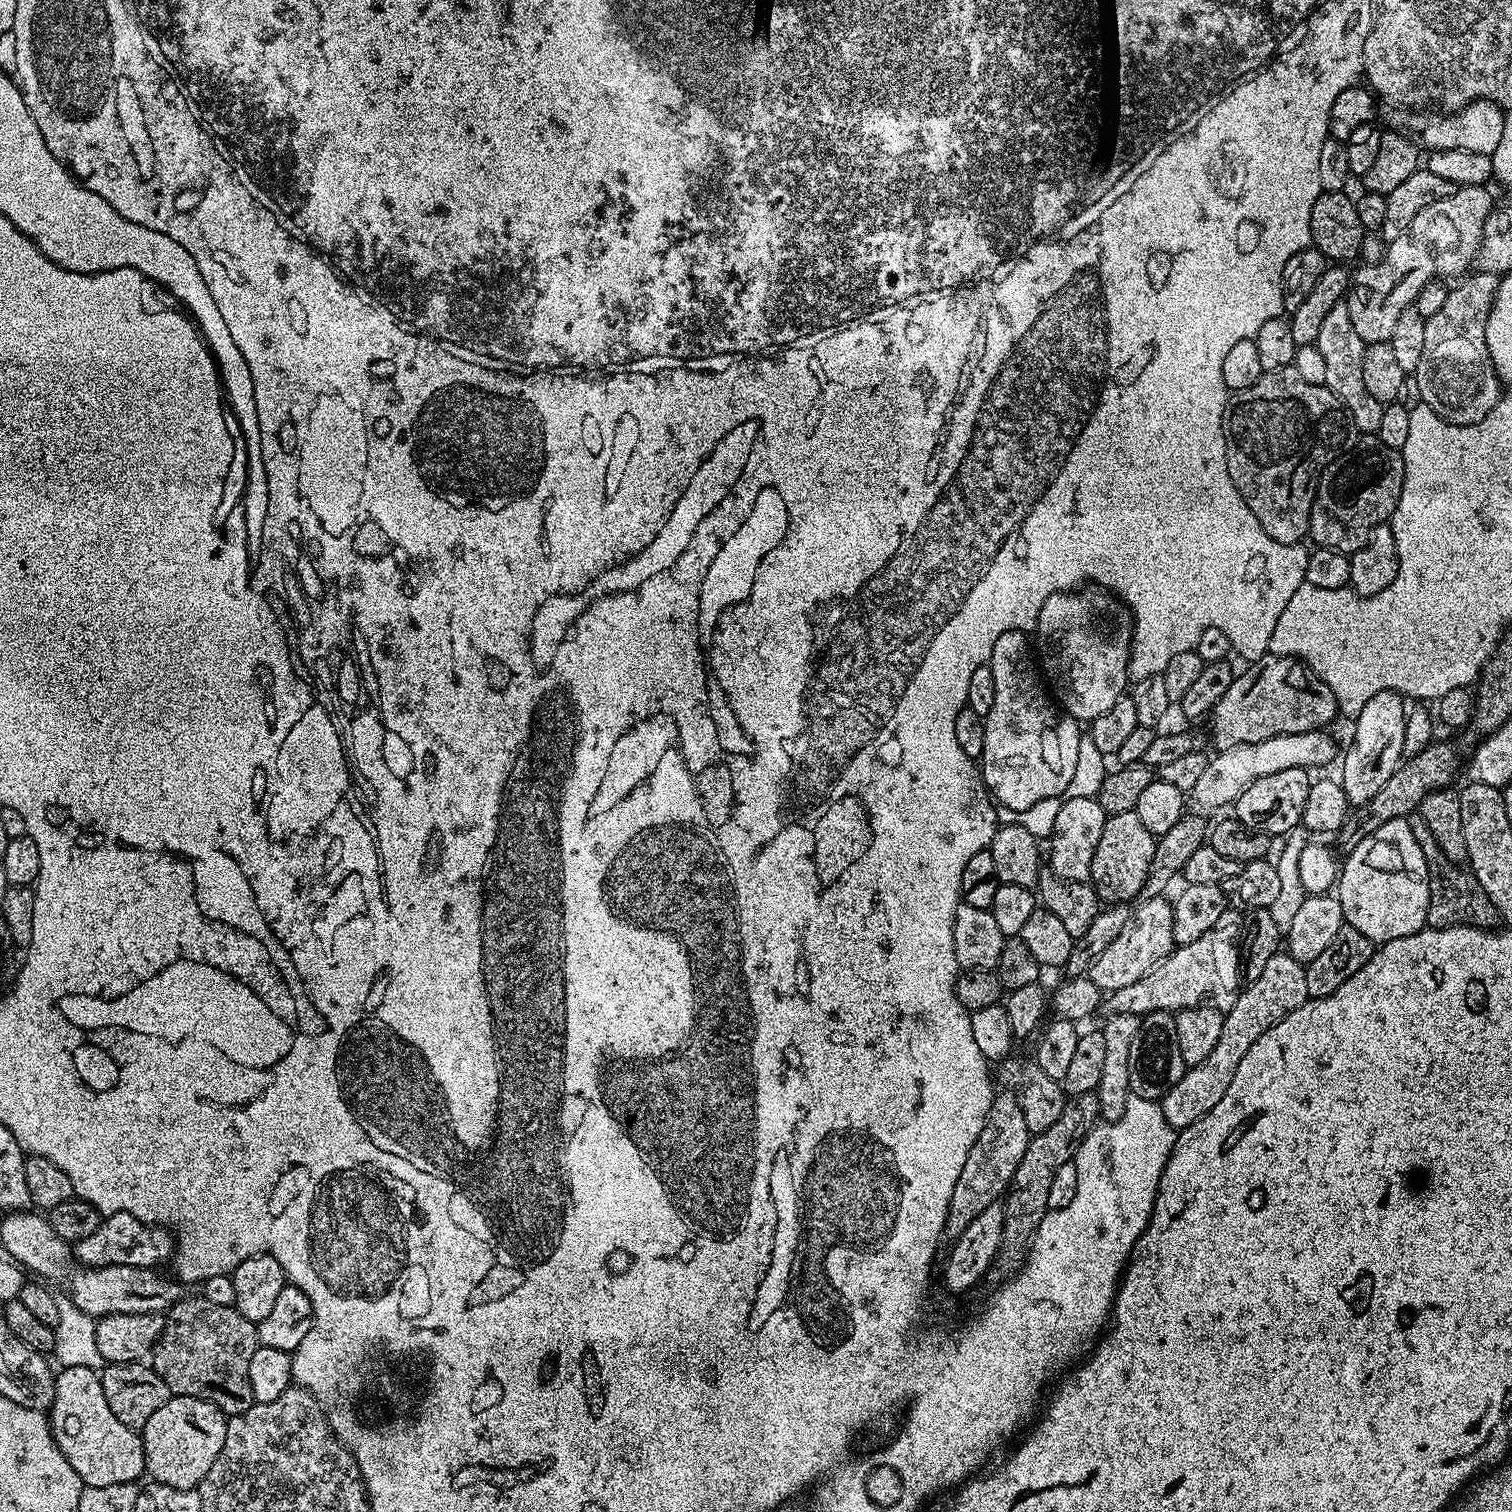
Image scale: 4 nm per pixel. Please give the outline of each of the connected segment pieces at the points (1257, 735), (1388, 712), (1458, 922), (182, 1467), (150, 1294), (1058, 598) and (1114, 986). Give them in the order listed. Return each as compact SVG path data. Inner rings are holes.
M1269 654L1251 661L1245 668L1248 669L1233 679L1230 690L1218 698L1210 713L1212 740L1217 749L1266 742L1266 738L1282 734L1324 730L1338 716L1338 705L1330 686L1309 672L1303 660Z
M1382 690L1362 706L1360 713L1354 717L1356 729L1352 732L1352 745L1343 749L1344 765L1340 768L1338 779L1346 790L1349 805L1363 806L1390 782L1404 756L1404 739L1406 738L1406 700L1399 692Z
M1418 814L1407 817L1410 830L1414 830L1414 838L1418 838L1418 846L1422 846L1422 854L1428 867L1428 885L1430 886L1430 902L1428 903L1428 922L1430 928L1486 928L1496 930L1502 921L1498 914L1498 906L1490 902L1490 894L1482 890L1478 878L1473 876L1467 867L1457 861L1446 858L1434 842L1434 834L1430 834L1430 826Z
M173 1396L146 1421L142 1430L144 1442L144 1466L147 1475L157 1484L174 1486L178 1490L199 1489L202 1478L210 1474L210 1466L214 1466L214 1458L222 1450L222 1442L226 1442L226 1426L228 1420L216 1404L203 1400L200 1396Z
M105 1264L80 1266L77 1269L77 1272L68 1280L67 1295L72 1298L79 1310L95 1318L114 1314L167 1313L172 1305L182 1299L181 1285L175 1279L172 1281L159 1276L156 1268L135 1268L129 1264Z
M1096 586L1070 592L1056 592L1046 598L1034 625L1034 640L1038 645L1038 656L1042 661L1047 683L1050 688L1052 683L1051 691L1054 696L1056 691L1057 696L1055 699L1069 716L1075 716L1081 722L1090 722L1098 718L1098 714L1106 714L1106 710L1110 710L1110 706L1114 706L1114 702L1118 702L1118 698L1125 695L1130 684L1128 662L1132 651L1133 623L1132 613L1127 607L1115 595Z
M1155 896L1152 900L1141 899L1135 905L1130 922L1122 926L1122 934L1102 950L1100 957L1092 963L1090 978L1101 993L1111 994L1122 990L1122 986L1130 986L1130 982L1138 982L1151 968L1160 965L1172 952L1174 938L1173 905L1167 904L1164 896Z

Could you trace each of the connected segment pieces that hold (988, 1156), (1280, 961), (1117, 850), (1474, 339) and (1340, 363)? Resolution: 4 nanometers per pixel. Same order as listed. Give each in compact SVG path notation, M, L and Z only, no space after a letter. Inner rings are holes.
M1004 1090L993 1099L990 1110L986 1114L986 1122L974 1142L970 1146L970 1154L966 1158L966 1166L962 1166L962 1174L958 1174L958 1182L954 1186L952 1207L948 1210L946 1232L955 1238L986 1210L986 1206L997 1203L1009 1191L1015 1178L1019 1163L1022 1162L1028 1146L1030 1133L1026 1126L1026 1118L1022 1114L1022 1106L1011 1091Z
M1281 950L1266 962L1262 969L1262 975L1254 978L1241 991L1240 996L1234 1002L1234 1006L1224 1013L1222 1022L1222 1035L1218 1038L1218 1046L1214 1046L1214 1051L1202 1062L1191 1065L1185 1071L1184 1077L1169 1090L1162 1101L1164 1117L1166 1122L1173 1128L1179 1130L1190 1126L1198 1118L1205 1116L1226 1094L1226 1089L1230 1086L1230 1081L1234 1079L1234 1074L1238 1070L1238 1062L1246 1058L1246 1050L1266 1034L1286 1014L1298 1010L1310 999L1306 990L1305 965L1289 956L1287 951Z
M1135 811L1109 816L1102 826L1098 850L1094 850L1090 881L1101 901L1108 904L1132 902L1143 893L1144 883L1150 874L1150 862L1154 858L1156 842L1157 837L1152 836L1146 826L1142 826L1142 818L1138 818Z
M1473 271L1449 291L1446 302L1436 314L1425 320L1426 335L1422 345L1422 362L1418 362L1414 373L1419 399L1452 424L1476 424L1483 418L1502 395L1502 382L1496 377L1490 354L1486 350L1486 318L1496 297L1497 273Z
M1341 302L1333 306L1322 326L1315 342L1318 354L1322 354L1323 363L1326 366L1326 384L1333 394L1340 397L1344 403L1350 424L1357 428L1360 434L1375 434L1378 430L1378 422L1382 422L1382 410L1384 405L1378 402L1378 398L1366 391L1362 382L1362 358L1364 357L1365 342L1358 338L1358 333L1350 326L1350 310L1347 303Z

